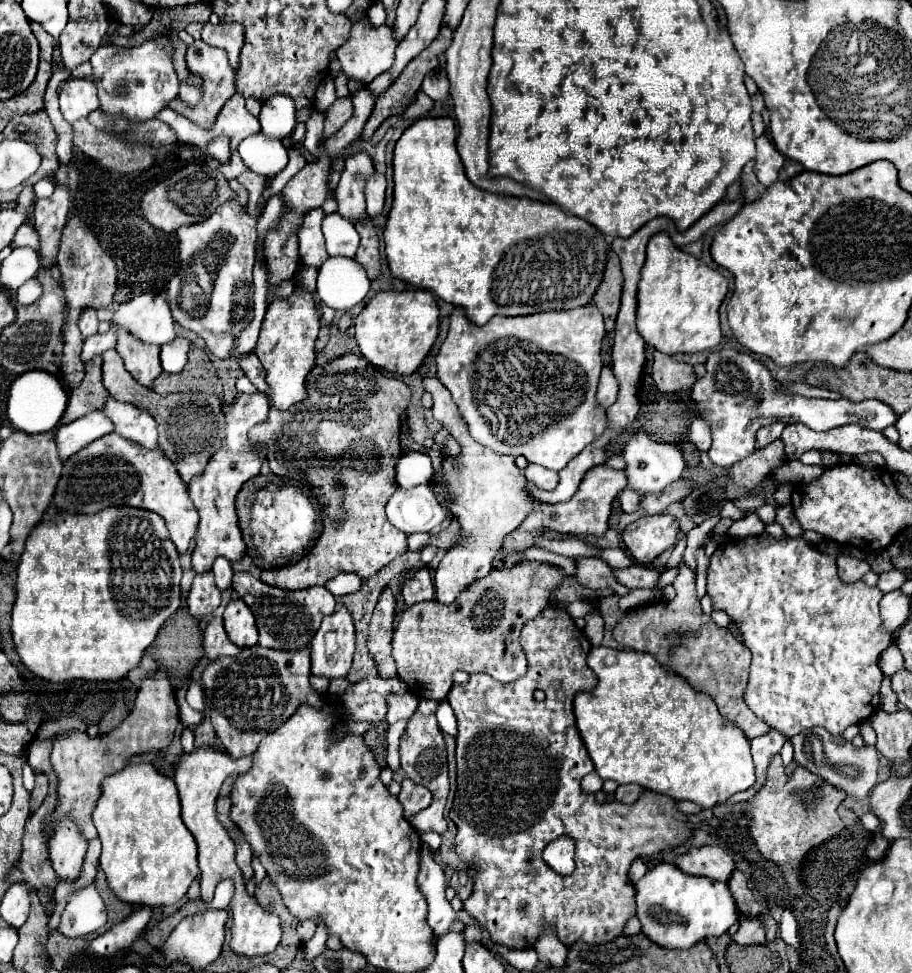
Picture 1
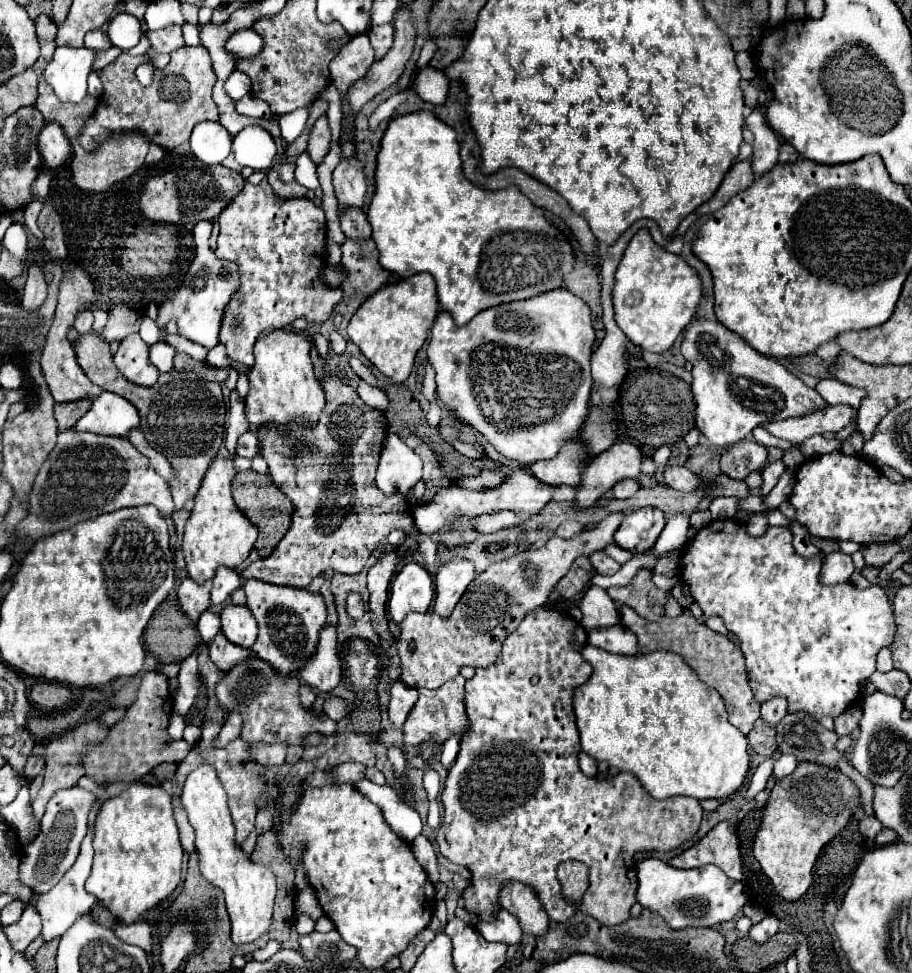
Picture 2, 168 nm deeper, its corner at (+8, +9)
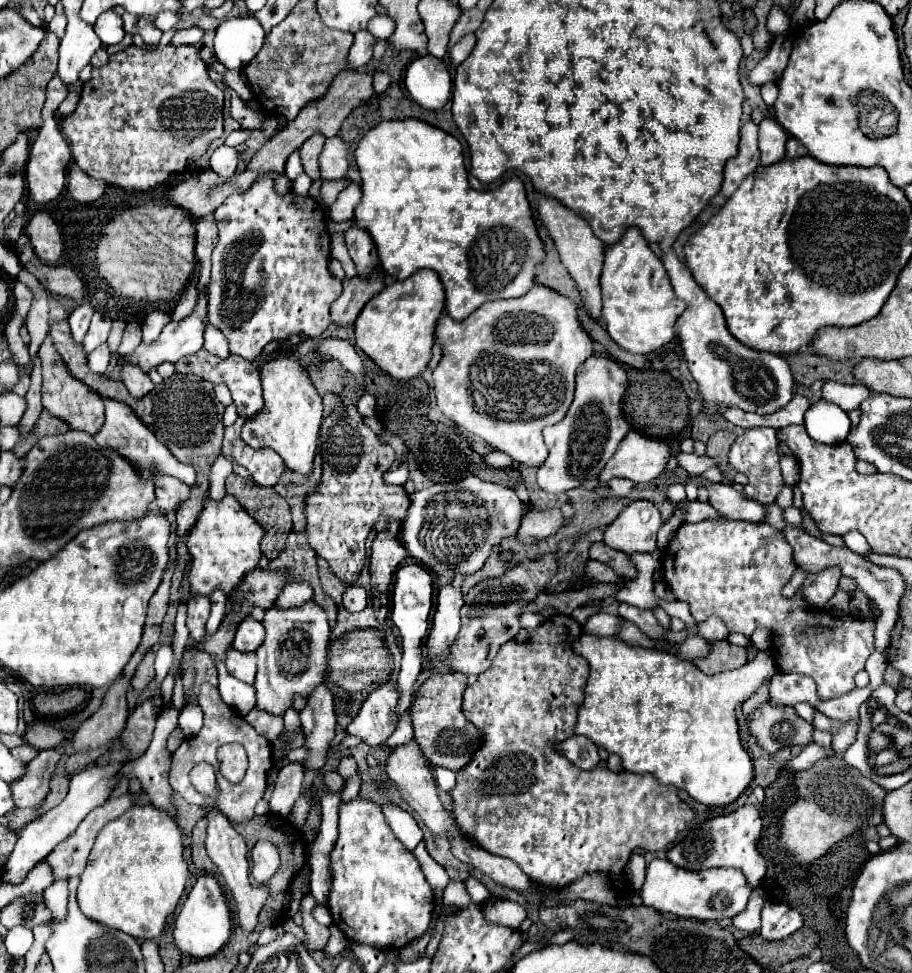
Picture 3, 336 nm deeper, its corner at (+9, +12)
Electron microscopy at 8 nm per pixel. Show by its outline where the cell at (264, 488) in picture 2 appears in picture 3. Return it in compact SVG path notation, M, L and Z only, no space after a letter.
M230 474L226 478L226 490L236 496L244 510L256 518L256 522L268 528L268 552L264 552L264 556L268 560L276 558L284 550L286 536L292 530L286 500L272 486L258 486L254 480L240 478L238 474Z

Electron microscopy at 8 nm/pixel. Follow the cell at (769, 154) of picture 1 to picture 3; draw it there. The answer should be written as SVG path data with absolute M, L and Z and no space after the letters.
M764 118L758 128L760 166L776 164L786 154L784 144L788 140L788 134L784 132L784 128L780 128L780 124L774 118Z

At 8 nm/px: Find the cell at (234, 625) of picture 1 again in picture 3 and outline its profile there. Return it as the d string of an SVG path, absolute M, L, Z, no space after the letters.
M246 616L236 628L232 646L238 648L240 652L254 652L258 648L260 640L264 640L264 626L258 620L254 620L252 616Z

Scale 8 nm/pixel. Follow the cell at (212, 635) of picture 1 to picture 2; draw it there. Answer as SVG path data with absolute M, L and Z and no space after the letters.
M219 633L219 635L213 639L213 643L209 645L209 655L211 655L211 661L213 661L221 671L229 671L229 669L233 669L235 663L245 663L245 661L249 661L251 651L229 643L229 639L225 639L225 635Z

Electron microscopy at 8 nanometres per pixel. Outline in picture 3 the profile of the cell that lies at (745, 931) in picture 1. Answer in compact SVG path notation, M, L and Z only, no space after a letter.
M766 902L762 908L762 928L760 936L766 940L780 940L790 936L802 926L802 916L786 904Z

